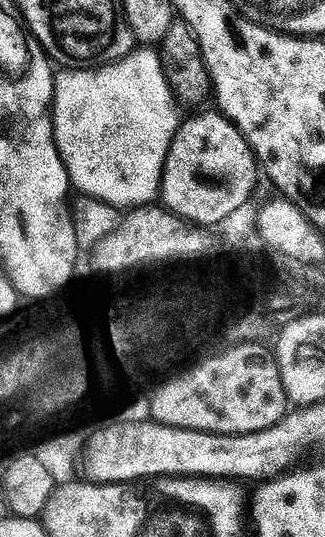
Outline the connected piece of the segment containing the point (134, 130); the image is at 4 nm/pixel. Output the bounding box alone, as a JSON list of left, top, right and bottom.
[53,50,182,208]

